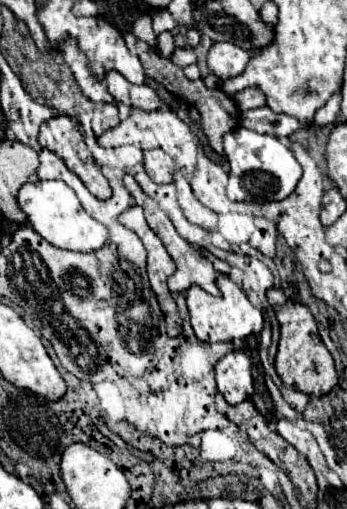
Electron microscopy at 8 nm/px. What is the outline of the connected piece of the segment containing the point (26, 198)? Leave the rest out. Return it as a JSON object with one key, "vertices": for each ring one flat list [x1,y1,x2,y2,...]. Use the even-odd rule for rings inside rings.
{"vertices":[[37,180,27,182,19,190,19,206,27,214,27,222,41,234,49,244,75,252,93,252,107,242,107,230,101,222,91,218,77,194,63,180]]}

